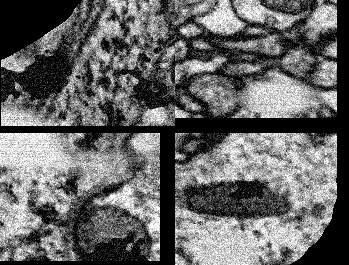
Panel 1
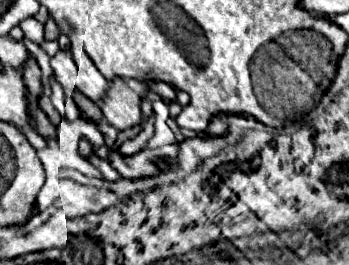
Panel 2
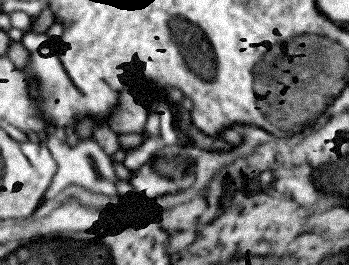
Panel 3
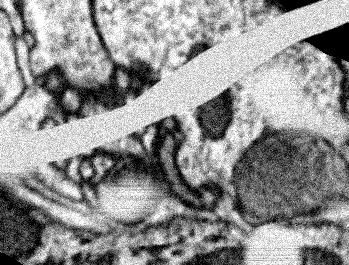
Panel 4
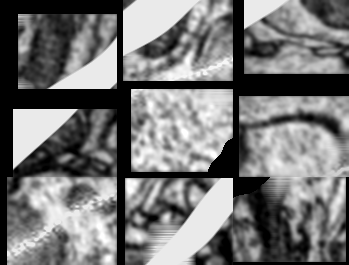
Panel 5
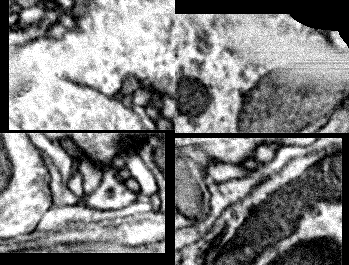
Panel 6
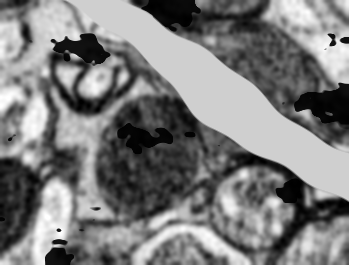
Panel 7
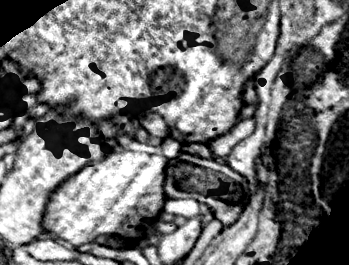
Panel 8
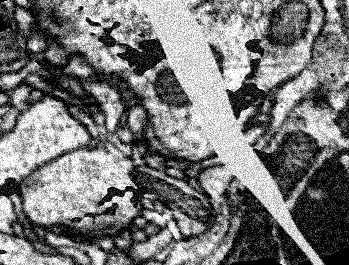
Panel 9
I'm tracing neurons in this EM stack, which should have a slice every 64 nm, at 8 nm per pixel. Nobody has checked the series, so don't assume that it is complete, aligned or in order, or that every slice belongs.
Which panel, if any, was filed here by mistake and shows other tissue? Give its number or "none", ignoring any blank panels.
7

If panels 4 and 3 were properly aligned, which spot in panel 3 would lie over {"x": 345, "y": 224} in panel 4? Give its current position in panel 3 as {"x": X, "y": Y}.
{"x": 348, "y": 114}

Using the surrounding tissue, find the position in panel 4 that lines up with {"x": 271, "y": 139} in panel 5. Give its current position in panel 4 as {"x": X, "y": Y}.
{"x": 113, "y": 40}

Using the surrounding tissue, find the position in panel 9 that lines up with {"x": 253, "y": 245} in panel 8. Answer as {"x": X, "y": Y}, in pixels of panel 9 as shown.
{"x": 200, "y": 259}

